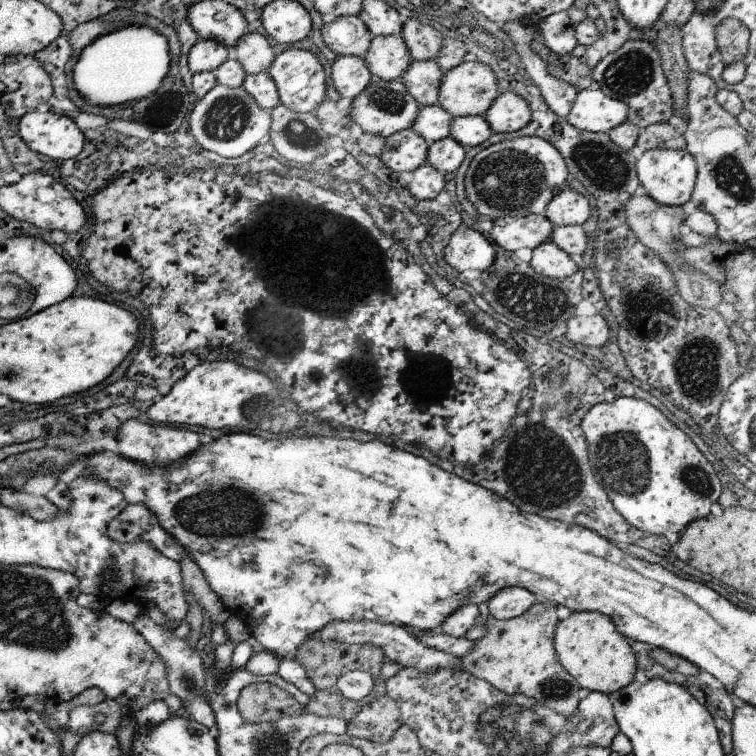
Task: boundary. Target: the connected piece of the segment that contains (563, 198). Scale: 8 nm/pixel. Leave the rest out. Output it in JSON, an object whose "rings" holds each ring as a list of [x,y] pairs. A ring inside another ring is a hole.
{"rings":[[[566,187],[547,204],[544,216],[557,226],[581,225],[591,214],[587,199],[581,192]]]}

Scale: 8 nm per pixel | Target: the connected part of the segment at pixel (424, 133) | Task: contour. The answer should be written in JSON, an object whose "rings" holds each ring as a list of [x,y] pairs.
{"rings":[[[426,105],[420,107],[417,119],[414,119],[410,129],[417,132],[428,145],[431,145],[449,136],[452,119],[453,116],[440,105]]]}

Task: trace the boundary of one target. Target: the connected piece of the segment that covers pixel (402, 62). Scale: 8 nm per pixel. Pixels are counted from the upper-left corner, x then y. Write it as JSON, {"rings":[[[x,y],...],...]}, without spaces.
{"rings":[[[401,34],[377,36],[364,56],[374,78],[400,80],[413,58]]]}

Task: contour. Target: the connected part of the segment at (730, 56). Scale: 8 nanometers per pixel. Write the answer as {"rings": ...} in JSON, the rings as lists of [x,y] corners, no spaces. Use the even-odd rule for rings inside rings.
{"rings":[[[737,18],[720,21],[715,30],[715,41],[725,66],[743,60],[748,54],[750,35],[749,28]]]}

